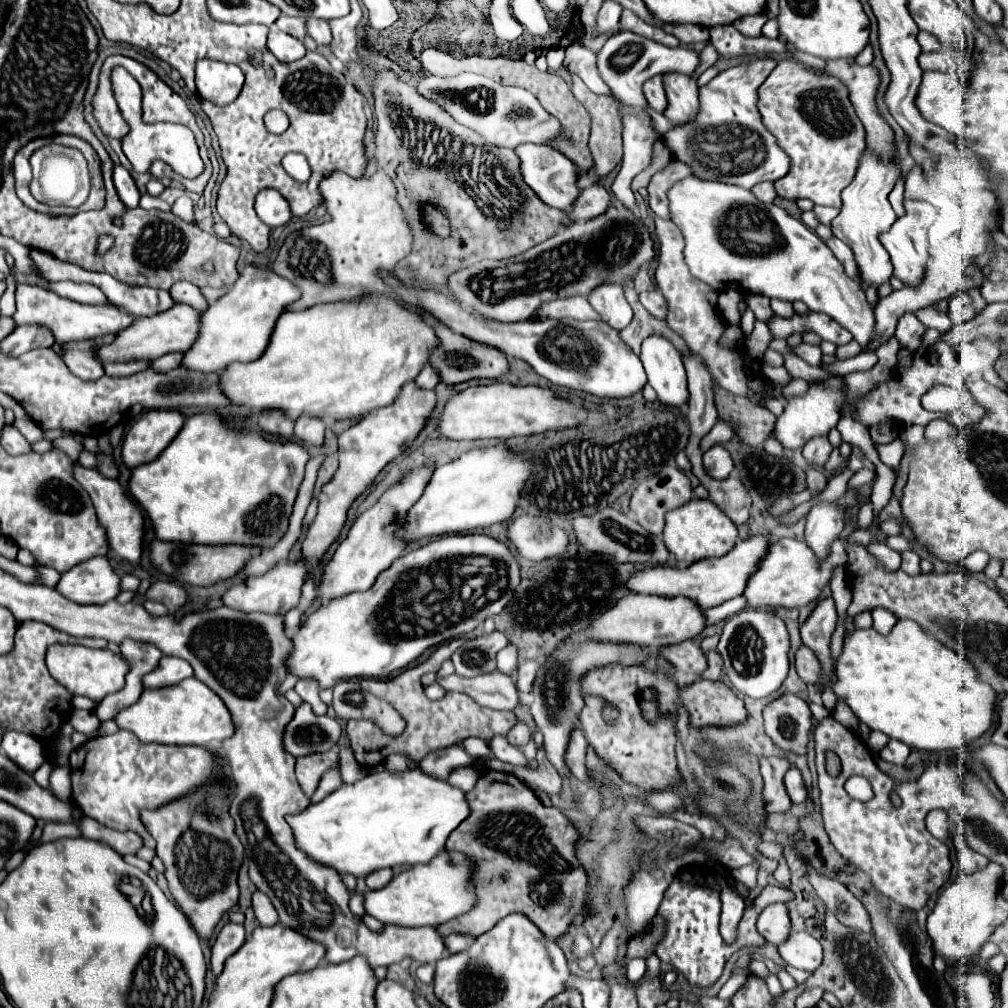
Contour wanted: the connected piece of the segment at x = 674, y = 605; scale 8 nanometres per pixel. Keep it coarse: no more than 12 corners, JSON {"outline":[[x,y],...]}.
{"outline":[[630,593],[600,615],[590,639],[650,649],[706,627],[688,597]]}

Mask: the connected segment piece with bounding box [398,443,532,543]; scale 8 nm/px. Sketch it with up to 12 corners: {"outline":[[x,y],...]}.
{"outline":[[506,443],[434,471],[398,535],[512,519],[532,459]]}

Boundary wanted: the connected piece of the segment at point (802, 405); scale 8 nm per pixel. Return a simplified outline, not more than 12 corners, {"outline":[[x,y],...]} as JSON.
{"outline":[[844,377],[790,397],[774,437],[800,449],[840,419]]}

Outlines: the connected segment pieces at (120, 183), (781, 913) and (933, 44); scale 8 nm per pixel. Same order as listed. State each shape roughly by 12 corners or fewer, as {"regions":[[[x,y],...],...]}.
{"regions":[[[122,165],[114,167],[114,185],[126,207],[138,207],[132,175]],[[784,903],[768,905],[756,923],[774,945],[788,939],[790,917]],[[918,33],[922,53],[940,51],[942,45],[932,33]]]}

